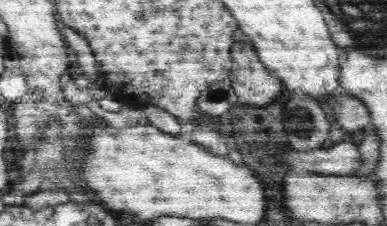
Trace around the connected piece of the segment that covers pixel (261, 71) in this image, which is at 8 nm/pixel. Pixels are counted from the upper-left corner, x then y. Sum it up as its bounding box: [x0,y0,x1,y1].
[228,42,283,107]

